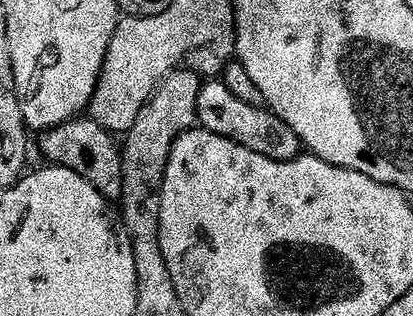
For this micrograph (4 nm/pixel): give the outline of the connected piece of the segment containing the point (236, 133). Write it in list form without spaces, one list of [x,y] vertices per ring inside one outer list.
[[[214,78],[211,84],[203,83],[198,95],[198,124],[220,138],[228,138],[248,150],[256,150],[256,154],[264,154],[264,158],[269,160],[297,160],[304,152],[302,139],[288,122],[265,106],[236,98],[236,94],[232,94],[232,90],[228,90],[228,86],[218,78]]]

